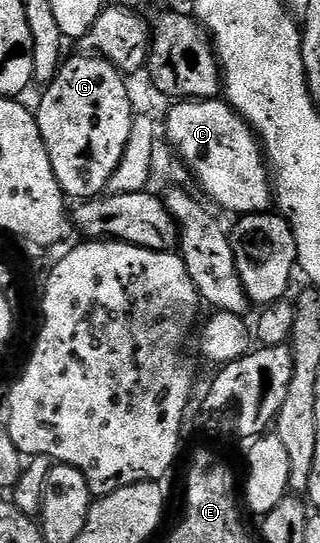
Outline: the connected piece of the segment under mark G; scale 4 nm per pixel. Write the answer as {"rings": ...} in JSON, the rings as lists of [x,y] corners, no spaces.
{"rings":[[[75,55],[71,60],[63,59],[54,79],[45,85],[36,119],[62,191],[81,202],[107,191],[109,179],[124,158],[136,108],[130,105],[123,74],[109,61],[99,56]]]}

